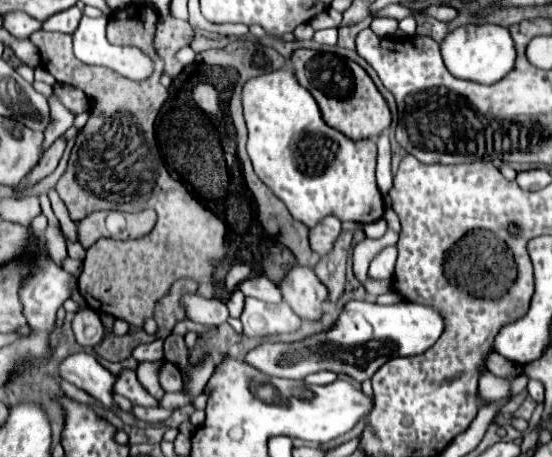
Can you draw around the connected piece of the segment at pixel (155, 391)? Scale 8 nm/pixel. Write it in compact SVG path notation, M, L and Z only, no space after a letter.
M145 362L145 364L139 364L139 368L137 368L137 378L139 378L139 382L141 382L141 384L145 386L145 390L147 390L153 398L157 398L157 400L161 400L161 398L165 396L163 388L161 388L161 384L159 384L161 364L163 364L163 362Z

